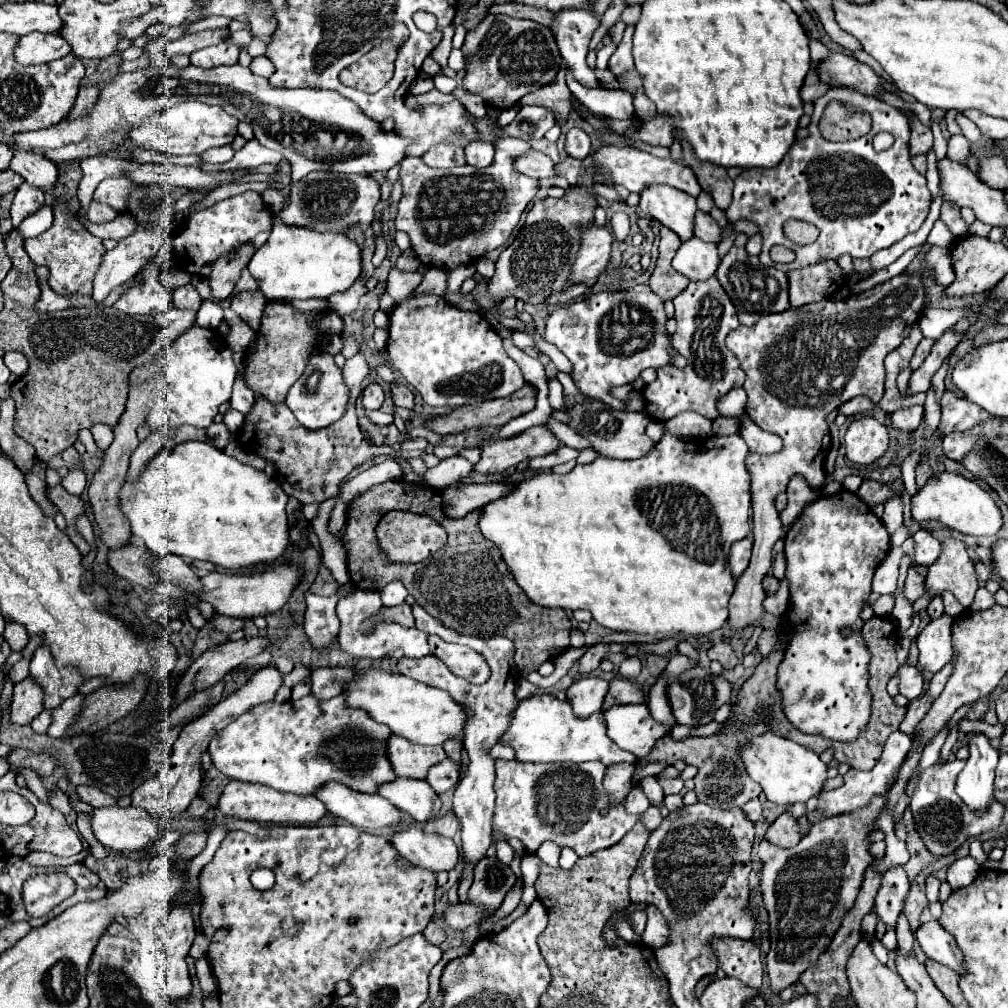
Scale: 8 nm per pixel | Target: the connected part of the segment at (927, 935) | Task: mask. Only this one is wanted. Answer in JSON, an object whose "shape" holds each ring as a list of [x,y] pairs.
{"shape":[[[925,922],[915,930],[915,938],[919,942],[919,946],[923,948],[923,952],[933,958],[939,960],[941,964],[949,966],[951,970],[963,974],[963,956],[959,952],[959,948],[955,946],[955,940],[951,938],[951,934],[937,922]]]}

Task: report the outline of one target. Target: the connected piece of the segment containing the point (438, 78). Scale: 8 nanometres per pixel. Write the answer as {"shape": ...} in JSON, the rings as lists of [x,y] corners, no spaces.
{"shape":[[[438,74],[433,77],[434,86],[437,90],[444,94],[450,94],[457,87],[454,79],[449,78],[443,74]]]}

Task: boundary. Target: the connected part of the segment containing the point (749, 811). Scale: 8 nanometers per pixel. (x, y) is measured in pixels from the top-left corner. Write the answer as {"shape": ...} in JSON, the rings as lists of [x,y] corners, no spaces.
{"shape":[[[759,798],[749,800],[749,802],[743,806],[743,812],[747,814],[747,818],[749,818],[751,822],[757,822],[757,820],[761,818],[761,802],[759,802]]]}

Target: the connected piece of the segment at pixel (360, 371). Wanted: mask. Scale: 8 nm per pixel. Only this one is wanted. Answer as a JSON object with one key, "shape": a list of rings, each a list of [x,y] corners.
{"shape":[[[359,352],[353,358],[349,358],[343,366],[343,378],[347,388],[351,390],[351,404],[347,412],[331,426],[309,430],[297,422],[293,412],[285,404],[271,404],[263,398],[259,398],[253,406],[253,410],[245,416],[245,424],[239,432],[241,446],[247,452],[259,454],[265,460],[275,464],[275,478],[279,480],[281,488],[287,492],[287,496],[293,496],[301,504],[311,502],[323,502],[327,498],[333,498],[339,494],[339,484],[343,478],[365,460],[379,456],[379,454],[391,454],[389,446],[369,446],[363,442],[363,434],[357,426],[355,416],[355,398],[361,394],[361,382],[369,376],[369,364],[365,356]]]}

